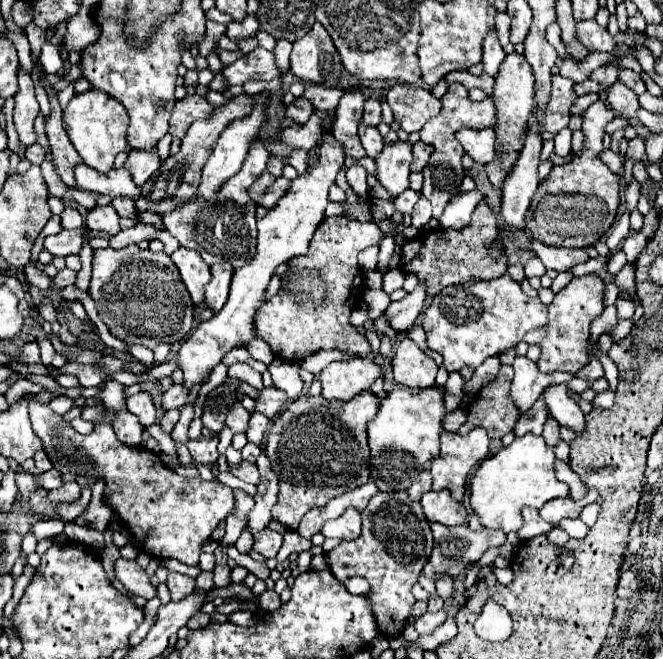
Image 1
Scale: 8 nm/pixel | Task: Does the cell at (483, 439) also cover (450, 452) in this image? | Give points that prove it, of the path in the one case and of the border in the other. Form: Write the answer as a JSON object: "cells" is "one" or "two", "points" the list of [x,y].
{"cells":"one","points":[[466,449]]}

